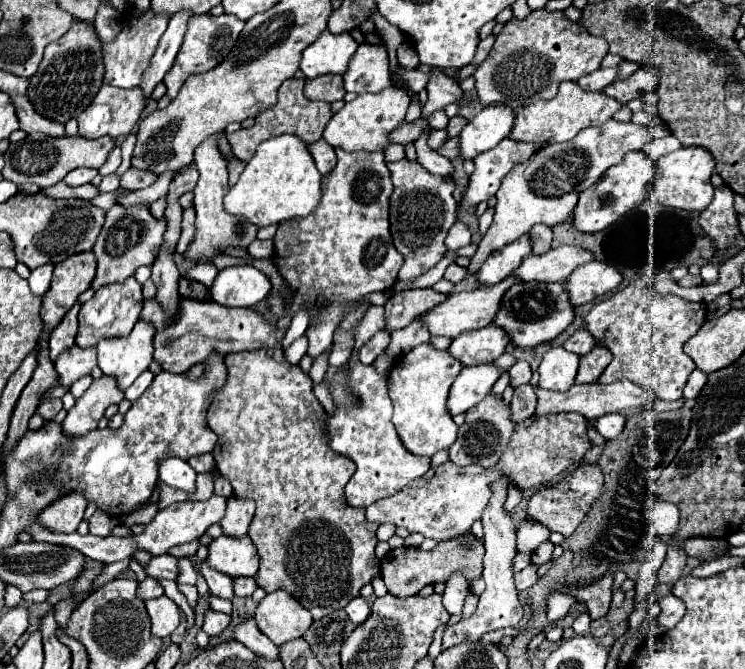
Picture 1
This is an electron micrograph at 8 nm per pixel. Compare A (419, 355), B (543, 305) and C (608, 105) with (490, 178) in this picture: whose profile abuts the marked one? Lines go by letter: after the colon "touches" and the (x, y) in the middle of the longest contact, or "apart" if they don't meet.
A: apart
B: apart
C: touches (524, 142)

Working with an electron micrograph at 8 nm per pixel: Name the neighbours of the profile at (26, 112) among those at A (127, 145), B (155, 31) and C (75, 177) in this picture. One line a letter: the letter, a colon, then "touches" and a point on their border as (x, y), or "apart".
A: apart
B: apart
C: apart

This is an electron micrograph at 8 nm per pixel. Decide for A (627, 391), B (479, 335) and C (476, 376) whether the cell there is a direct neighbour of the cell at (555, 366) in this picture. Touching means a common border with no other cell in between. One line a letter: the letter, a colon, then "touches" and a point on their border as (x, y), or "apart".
A: touches (555, 390)
B: apart
C: apart

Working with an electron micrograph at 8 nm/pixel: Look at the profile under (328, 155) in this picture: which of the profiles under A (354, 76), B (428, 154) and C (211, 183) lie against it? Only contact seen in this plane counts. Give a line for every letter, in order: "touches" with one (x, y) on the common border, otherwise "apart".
A: apart
B: apart
C: apart

